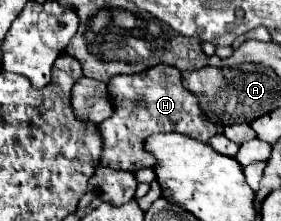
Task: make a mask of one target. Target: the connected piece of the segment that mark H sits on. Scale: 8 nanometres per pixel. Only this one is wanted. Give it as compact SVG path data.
M154 66L140 74L110 78L108 94L114 104L114 114L98 126L102 138L100 166L128 172L132 172L132 168L152 168L156 160L144 152L144 140L154 132L178 132L198 142L208 142L212 136L222 134L222 126L212 124L204 116L198 98L182 86L180 70L172 66Z

